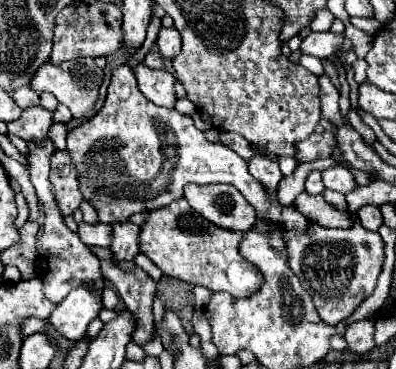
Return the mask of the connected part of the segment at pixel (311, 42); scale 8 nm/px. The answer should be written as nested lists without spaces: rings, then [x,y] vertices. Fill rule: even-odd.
[[[327,31],[327,33],[311,33],[309,37],[303,39],[303,43],[301,43],[301,53],[315,55],[315,57],[319,57],[319,59],[327,59],[327,57],[331,57],[341,45],[343,45],[343,37],[333,35],[331,31]]]

